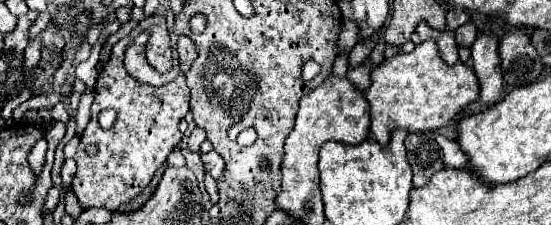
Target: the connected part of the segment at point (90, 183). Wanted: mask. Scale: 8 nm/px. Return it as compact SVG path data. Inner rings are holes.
M148 17L124 39L120 39L114 49L112 57L102 69L98 81L96 81L96 99L92 103L92 119L88 127L84 129L80 137L80 145L76 151L76 165L78 171L72 181L72 191L76 193L80 205L84 209L90 207L104 207L104 209L118 209L118 205L130 201L132 197L140 195L140 191L150 183L154 171L166 161L166 157L172 153L174 147L178 147L182 133L178 131L180 119L190 111L190 89L186 85L186 73L192 67L198 51L192 45L188 37L178 39L178 51L180 51L180 77L170 81L162 87L150 87L138 83L132 75L128 75L124 64L124 53L144 29L150 29L150 41L148 41L148 63L156 67L156 71L170 71L172 69L172 47L170 37L164 19L160 17ZM100 109L114 109L118 113L118 119L112 129L104 131L98 125L98 113ZM96 143L98 155L88 157L86 145Z

